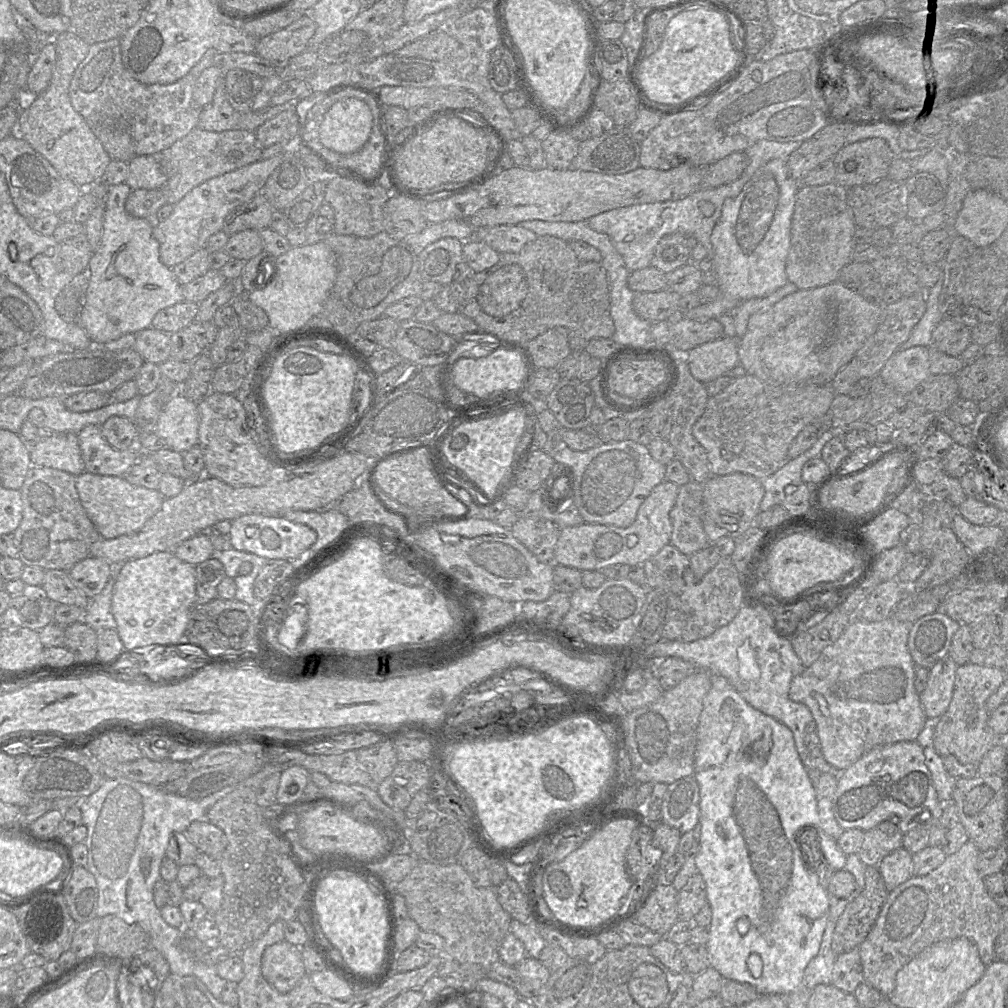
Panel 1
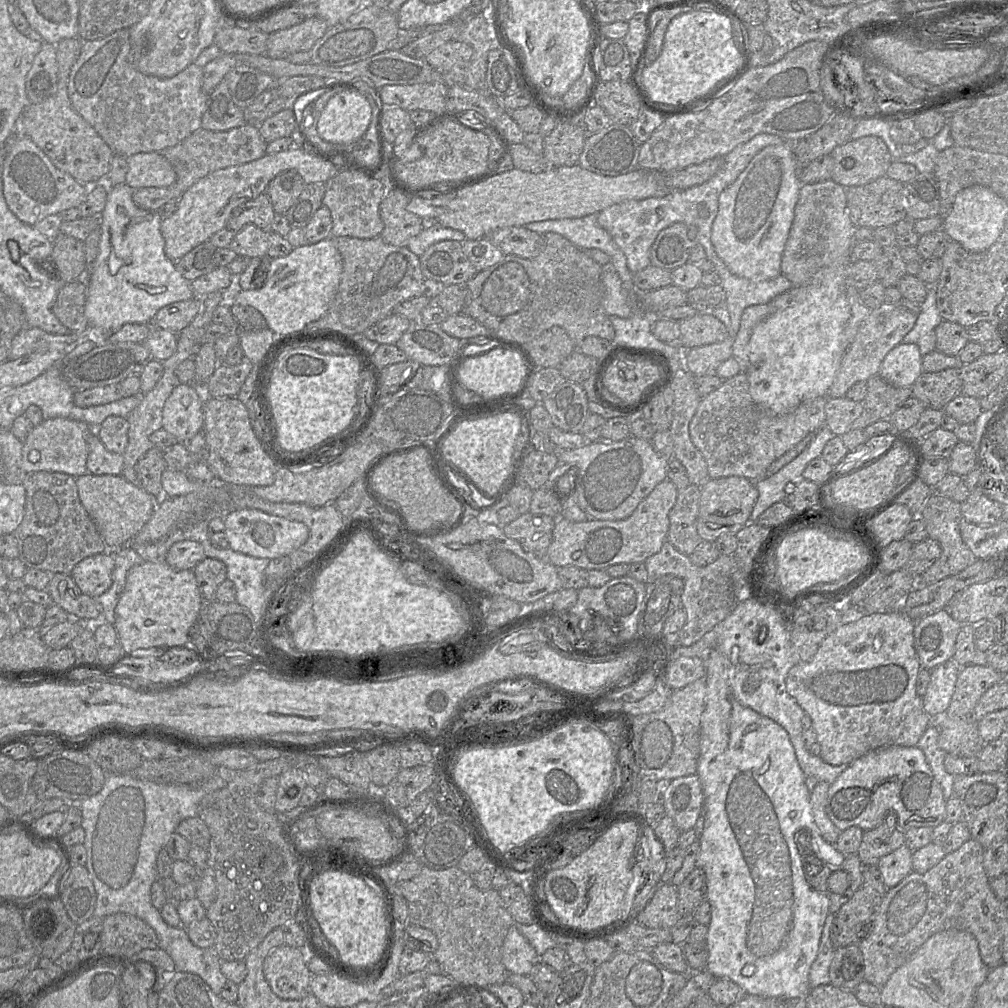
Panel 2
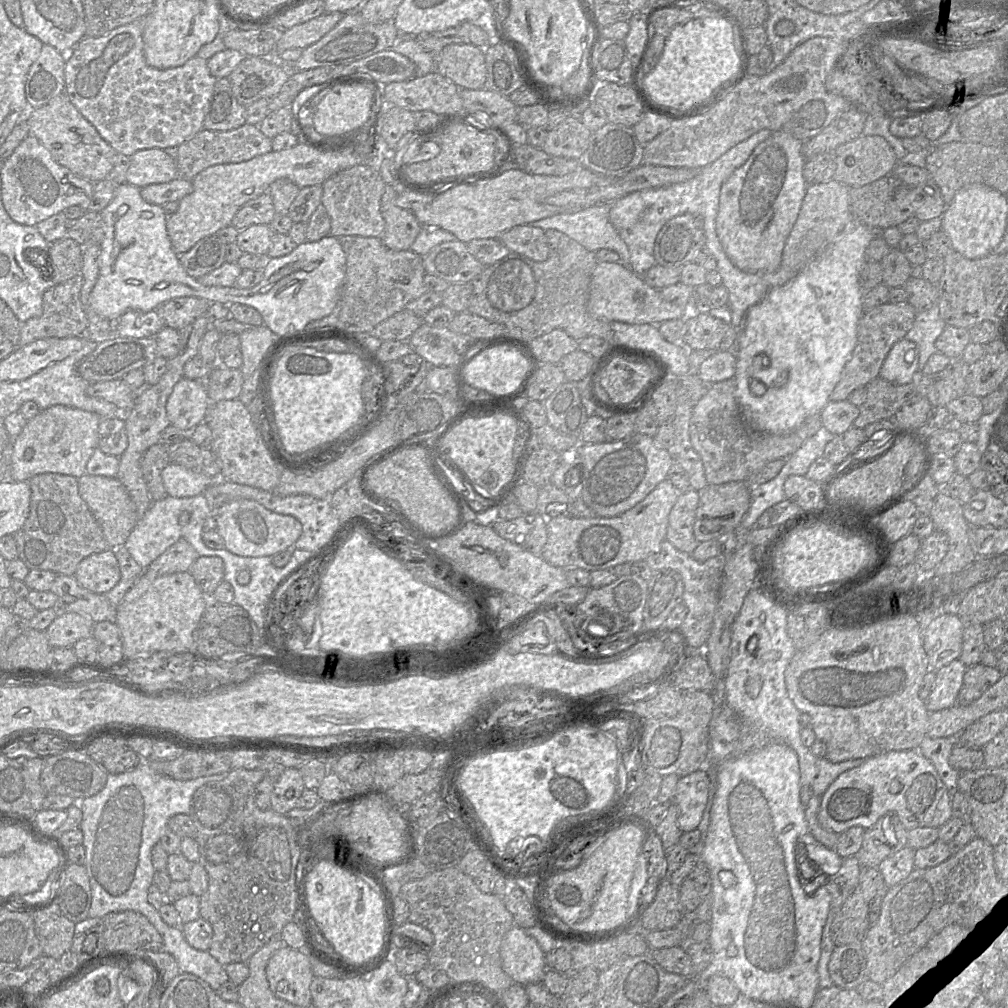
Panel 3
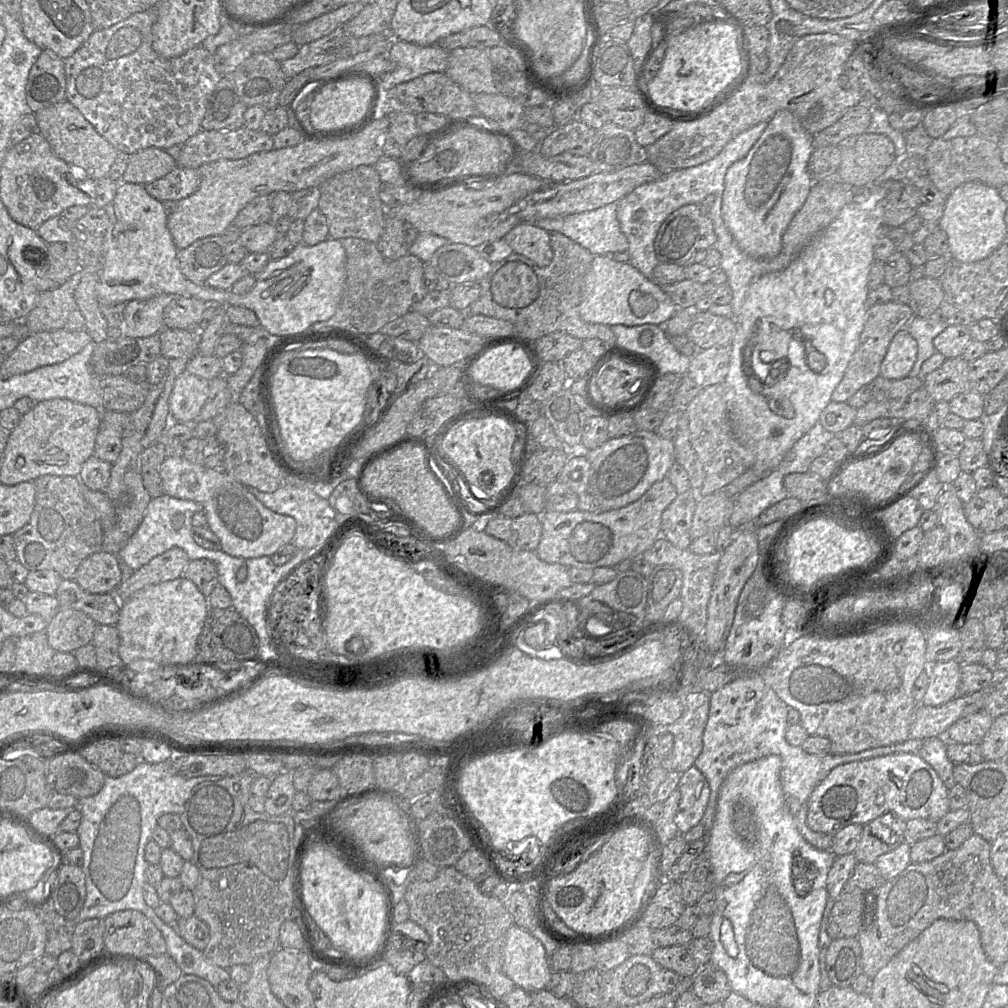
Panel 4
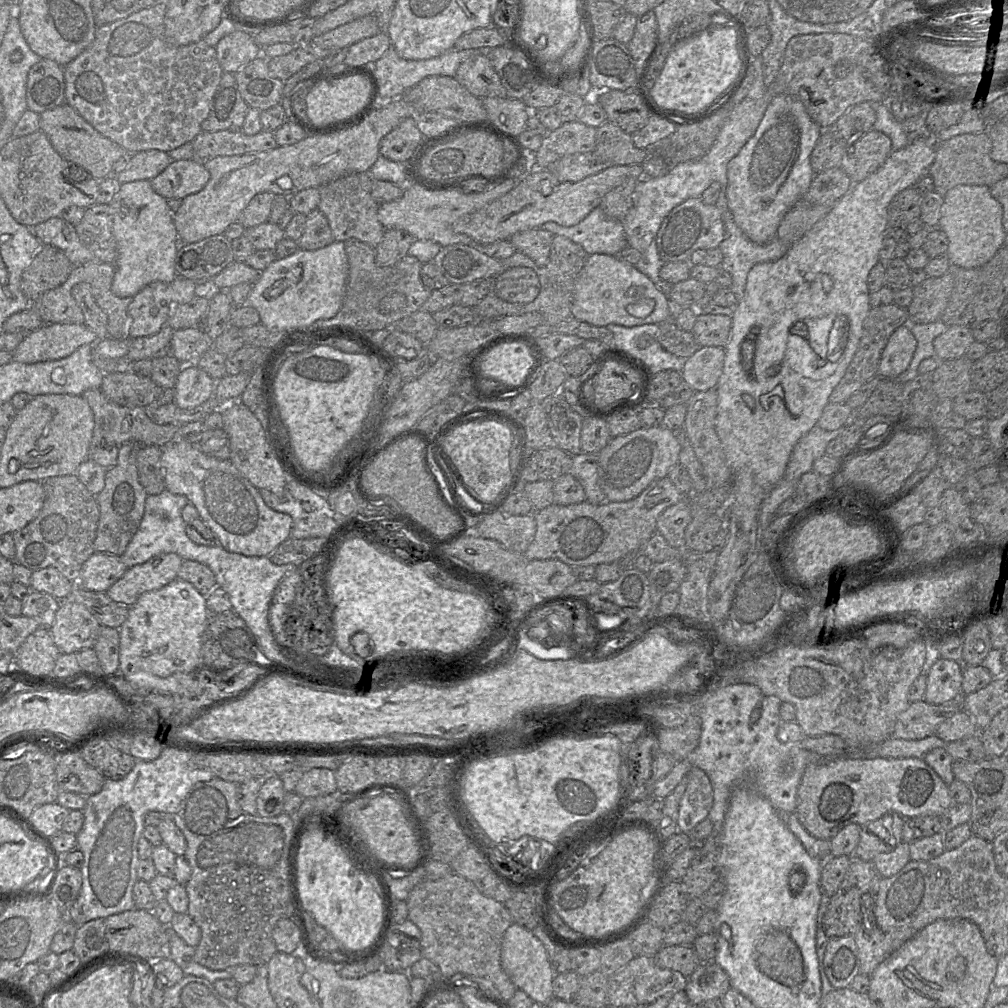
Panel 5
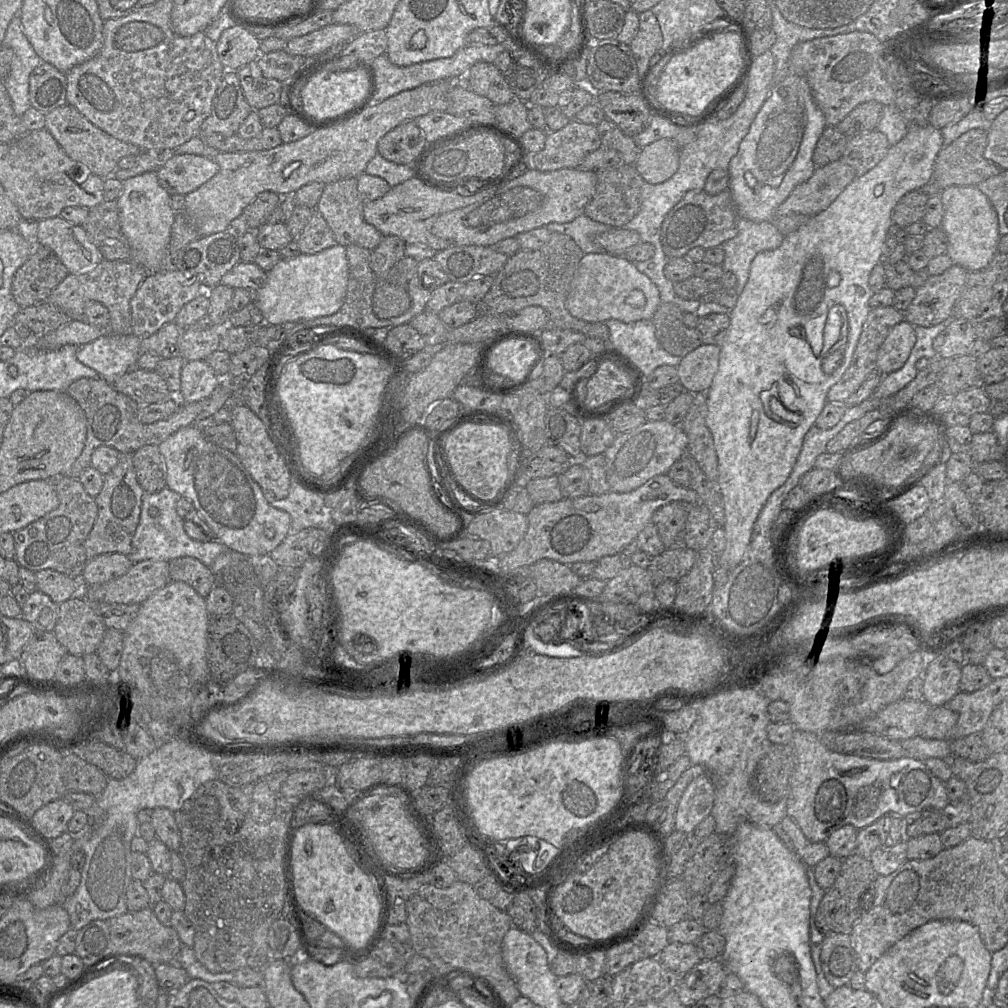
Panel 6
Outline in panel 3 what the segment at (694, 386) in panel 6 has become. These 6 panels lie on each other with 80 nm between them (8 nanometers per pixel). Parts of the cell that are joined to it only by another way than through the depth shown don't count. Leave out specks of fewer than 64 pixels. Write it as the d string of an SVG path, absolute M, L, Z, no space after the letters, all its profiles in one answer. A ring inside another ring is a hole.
M735 342L735 344L733 345L733 348L731 350L717 351L716 353L714 353L713 355L708 357L700 365L700 367L697 369L697 371L692 371L692 372L697 372L698 376L705 381L708 381L711 383L721 382L721 381L733 378L735 376L736 363L737 363L737 359L736 359L736 342Z

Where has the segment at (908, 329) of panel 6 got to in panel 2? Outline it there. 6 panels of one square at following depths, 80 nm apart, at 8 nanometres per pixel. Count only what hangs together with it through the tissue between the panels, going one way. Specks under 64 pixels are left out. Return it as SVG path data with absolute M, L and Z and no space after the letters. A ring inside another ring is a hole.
M900 343L885 357L878 375L898 388L911 388L922 374L922 358L916 344Z

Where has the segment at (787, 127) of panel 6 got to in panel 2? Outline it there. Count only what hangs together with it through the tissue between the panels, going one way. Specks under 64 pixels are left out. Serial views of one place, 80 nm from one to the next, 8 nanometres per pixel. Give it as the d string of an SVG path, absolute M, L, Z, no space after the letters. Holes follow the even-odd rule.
M784 142L760 150L736 180L721 192L711 242L733 274L752 280L768 280L781 274L782 254L801 186L792 145Z

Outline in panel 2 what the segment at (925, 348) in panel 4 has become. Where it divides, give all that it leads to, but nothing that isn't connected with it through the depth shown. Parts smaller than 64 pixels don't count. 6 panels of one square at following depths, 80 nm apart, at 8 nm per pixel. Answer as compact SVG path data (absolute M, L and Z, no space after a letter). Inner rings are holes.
M935 286L928 287L927 296L920 304L919 316L901 343L916 344L921 355L927 355L936 350L936 328L942 321L937 308Z

